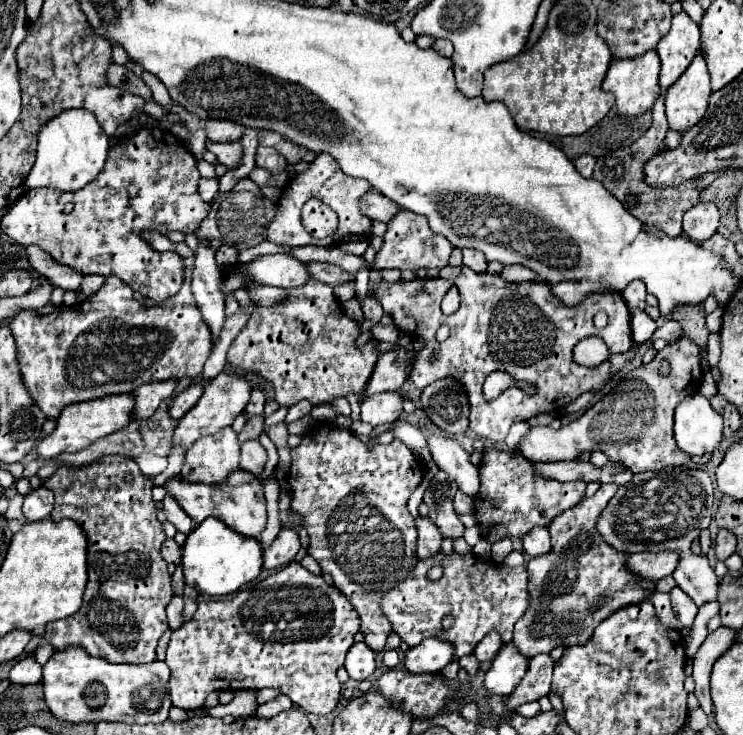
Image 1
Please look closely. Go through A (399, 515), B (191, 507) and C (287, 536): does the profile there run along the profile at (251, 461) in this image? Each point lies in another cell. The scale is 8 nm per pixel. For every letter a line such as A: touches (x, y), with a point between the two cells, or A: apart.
A: apart
B: touches (248, 472)
C: apart

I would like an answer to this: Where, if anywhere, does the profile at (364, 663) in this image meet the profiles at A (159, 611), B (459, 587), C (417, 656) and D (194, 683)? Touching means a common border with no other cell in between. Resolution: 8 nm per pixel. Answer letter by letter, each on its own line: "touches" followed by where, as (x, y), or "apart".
A: apart
B: apart
C: apart
D: touches (346, 654)

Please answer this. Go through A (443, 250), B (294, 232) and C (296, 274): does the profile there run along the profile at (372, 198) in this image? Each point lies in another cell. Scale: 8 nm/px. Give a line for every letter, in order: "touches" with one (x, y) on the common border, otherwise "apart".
A: touches (393, 217)
B: touches (360, 207)
C: apart

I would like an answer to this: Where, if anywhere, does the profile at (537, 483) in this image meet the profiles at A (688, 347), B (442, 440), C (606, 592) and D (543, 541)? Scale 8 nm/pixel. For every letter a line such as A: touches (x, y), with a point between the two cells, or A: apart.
A: touches (525, 458)
B: touches (479, 481)
C: touches (566, 510)
D: touches (533, 528)

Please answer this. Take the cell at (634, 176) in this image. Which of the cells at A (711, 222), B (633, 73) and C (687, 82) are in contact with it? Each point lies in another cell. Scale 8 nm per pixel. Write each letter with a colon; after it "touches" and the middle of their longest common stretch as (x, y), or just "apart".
A: touches (684, 213)
B: touches (655, 100)
C: touches (665, 112)

